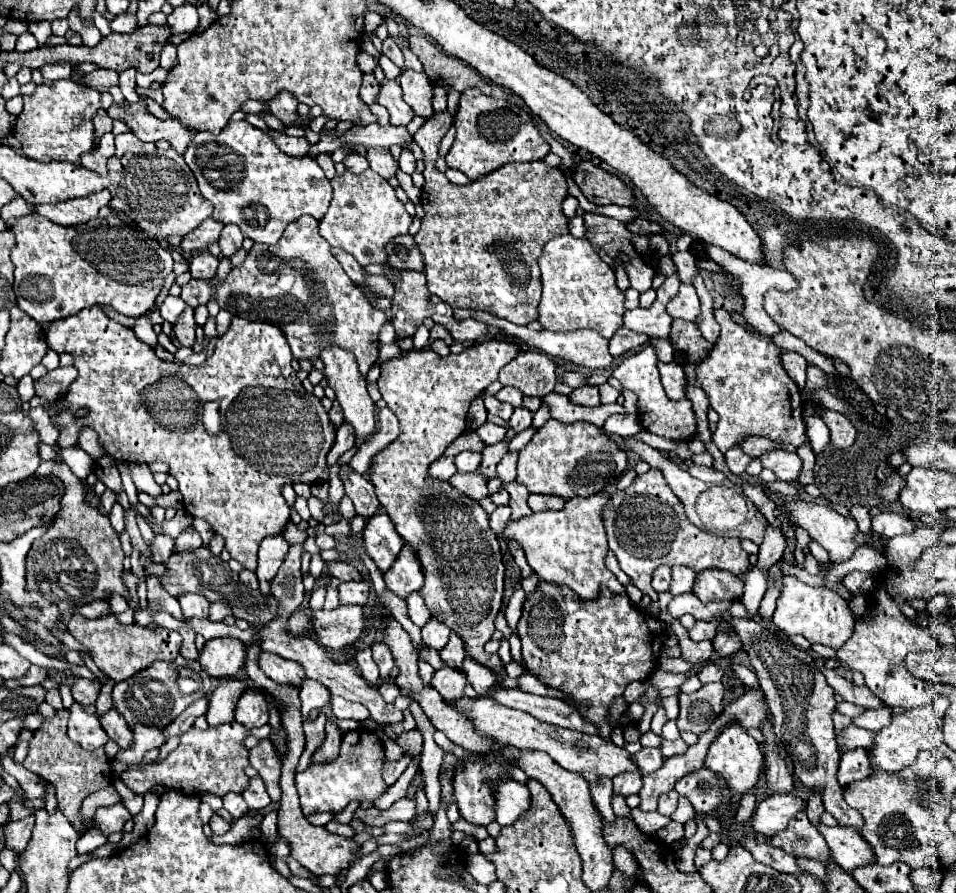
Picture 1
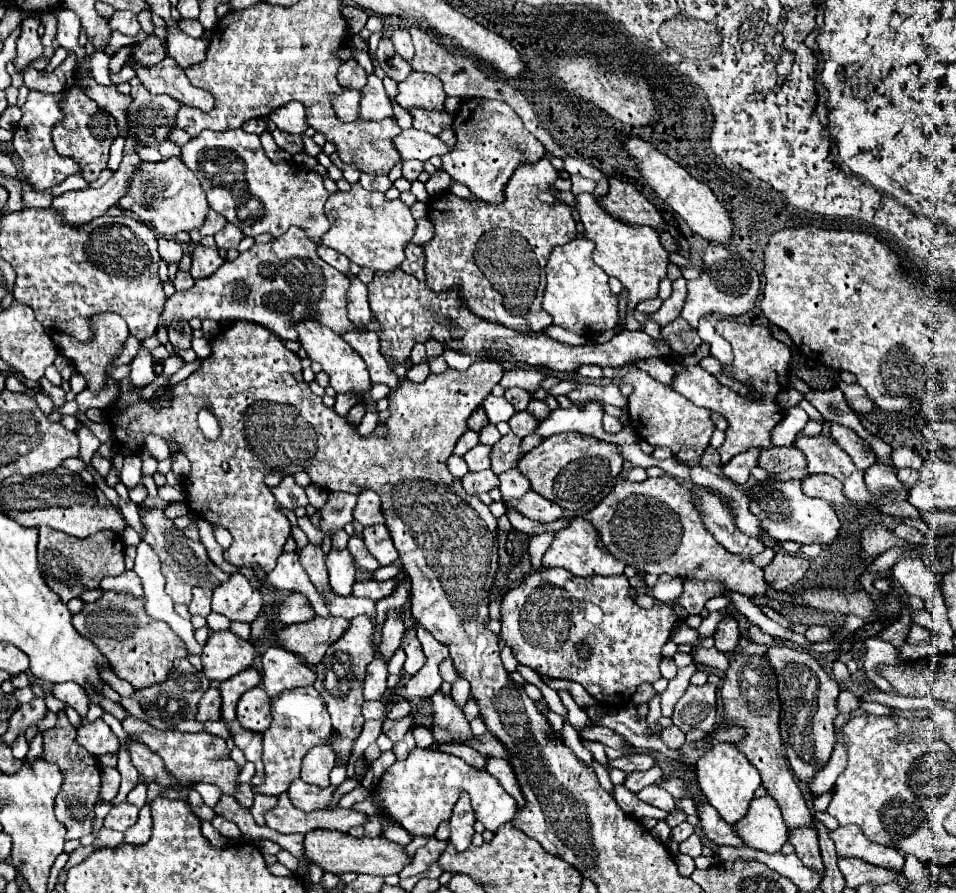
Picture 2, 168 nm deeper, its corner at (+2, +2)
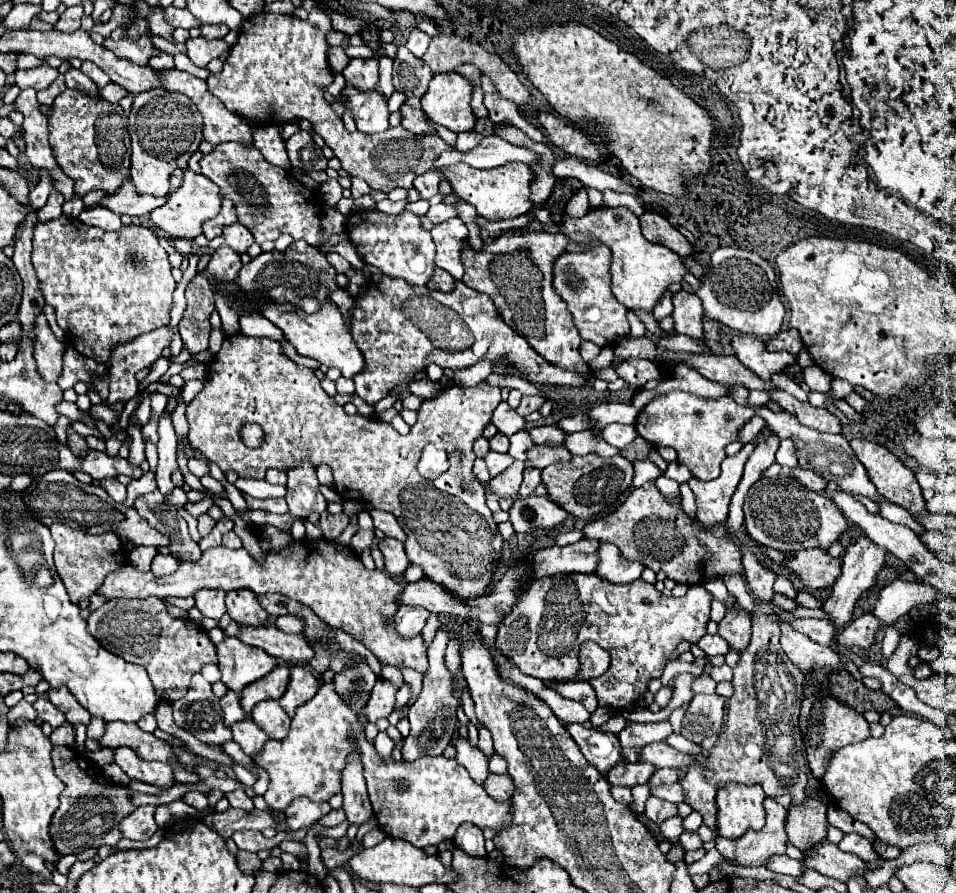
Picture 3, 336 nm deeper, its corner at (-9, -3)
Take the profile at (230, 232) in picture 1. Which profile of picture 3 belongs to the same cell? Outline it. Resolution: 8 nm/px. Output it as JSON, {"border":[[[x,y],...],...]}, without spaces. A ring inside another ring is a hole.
{"border":[[[234,223],[234,225],[226,227],[224,229],[224,239],[226,239],[226,245],[232,247],[234,251],[238,251],[238,253],[246,253],[246,249],[254,243],[252,233],[240,223]]]}

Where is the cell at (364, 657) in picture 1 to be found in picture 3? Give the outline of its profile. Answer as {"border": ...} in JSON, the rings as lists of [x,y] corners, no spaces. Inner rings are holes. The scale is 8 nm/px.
{"border":[[[378,679],[372,693],[370,693],[370,701],[366,703],[366,717],[370,723],[374,723],[376,719],[388,717],[394,709],[396,703],[396,691],[398,687],[388,681],[388,679]]]}

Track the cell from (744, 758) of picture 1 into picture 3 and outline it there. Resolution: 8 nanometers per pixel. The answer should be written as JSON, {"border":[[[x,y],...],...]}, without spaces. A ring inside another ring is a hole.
{"border":[[[726,783],[718,789],[716,805],[718,805],[718,835],[736,839],[744,835],[748,829],[762,829],[764,825],[764,793],[760,785],[738,785]]]}

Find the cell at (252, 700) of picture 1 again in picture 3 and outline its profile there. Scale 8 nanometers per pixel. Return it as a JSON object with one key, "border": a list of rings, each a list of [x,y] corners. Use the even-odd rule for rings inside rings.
{"border":[[[264,701],[252,709],[252,721],[270,737],[284,739],[288,735],[290,717],[284,713],[278,701]]]}

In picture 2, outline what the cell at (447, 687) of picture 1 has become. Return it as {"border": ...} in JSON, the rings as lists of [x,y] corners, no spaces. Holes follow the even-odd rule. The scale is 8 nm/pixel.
{"border":[[[437,692],[433,698],[435,722],[433,722],[433,736],[437,744],[467,744],[471,740],[471,728],[465,720],[465,714],[451,696],[443,696]]]}

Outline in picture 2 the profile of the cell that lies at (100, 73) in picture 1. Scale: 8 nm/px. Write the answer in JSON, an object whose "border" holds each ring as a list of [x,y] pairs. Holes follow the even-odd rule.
{"border":[[[129,46],[117,50],[117,52],[113,54],[113,58],[111,58],[111,72],[119,72],[119,70],[129,62],[129,58],[131,58],[131,50],[129,50]]]}

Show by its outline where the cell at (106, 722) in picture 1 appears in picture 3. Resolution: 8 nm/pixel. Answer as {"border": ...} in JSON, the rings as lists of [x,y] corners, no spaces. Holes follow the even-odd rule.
{"border":[[[194,789],[186,791],[186,795],[182,797],[182,801],[186,801],[186,803],[188,803],[188,805],[192,805],[192,807],[196,807],[198,811],[208,809],[208,799],[206,799],[206,795],[204,795],[204,793],[200,793],[200,791],[194,791]]]}

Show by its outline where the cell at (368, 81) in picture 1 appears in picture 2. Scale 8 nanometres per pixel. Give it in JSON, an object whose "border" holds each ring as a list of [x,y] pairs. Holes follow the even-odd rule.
{"border":[[[347,60],[341,64],[337,80],[347,90],[361,90],[363,84],[367,82],[367,74],[355,60]]]}

